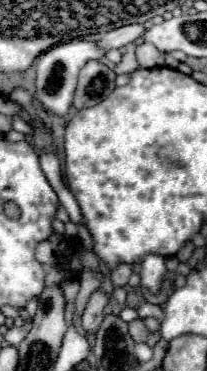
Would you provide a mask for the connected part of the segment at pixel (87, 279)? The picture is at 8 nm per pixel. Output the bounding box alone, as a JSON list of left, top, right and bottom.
[75,269,101,315]

